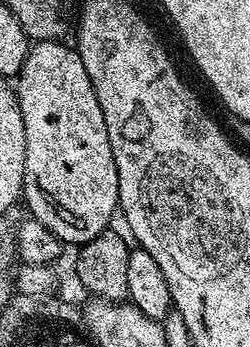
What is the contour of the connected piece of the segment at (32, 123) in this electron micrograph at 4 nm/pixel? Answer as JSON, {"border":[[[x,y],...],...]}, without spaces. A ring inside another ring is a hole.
{"border":[[[62,40],[34,42],[16,79],[26,141],[22,198],[30,209],[27,210],[29,217],[44,224],[48,232],[55,234],[64,244],[81,244],[107,230],[112,212],[119,209],[118,173],[112,144],[108,144],[108,124],[104,124],[104,112],[100,112],[100,100],[96,100],[84,60],[80,60],[73,45],[66,44]]]}

